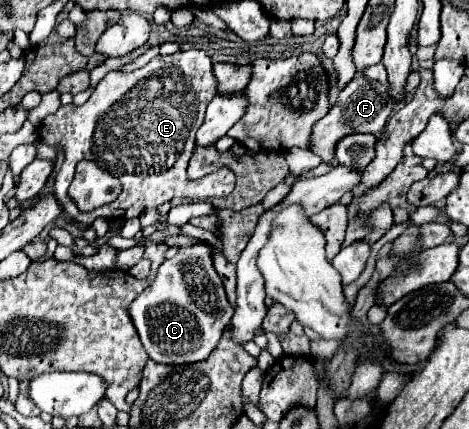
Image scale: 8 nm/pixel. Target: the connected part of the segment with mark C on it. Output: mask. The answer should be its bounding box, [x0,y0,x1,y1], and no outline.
[128,242,232,364]

